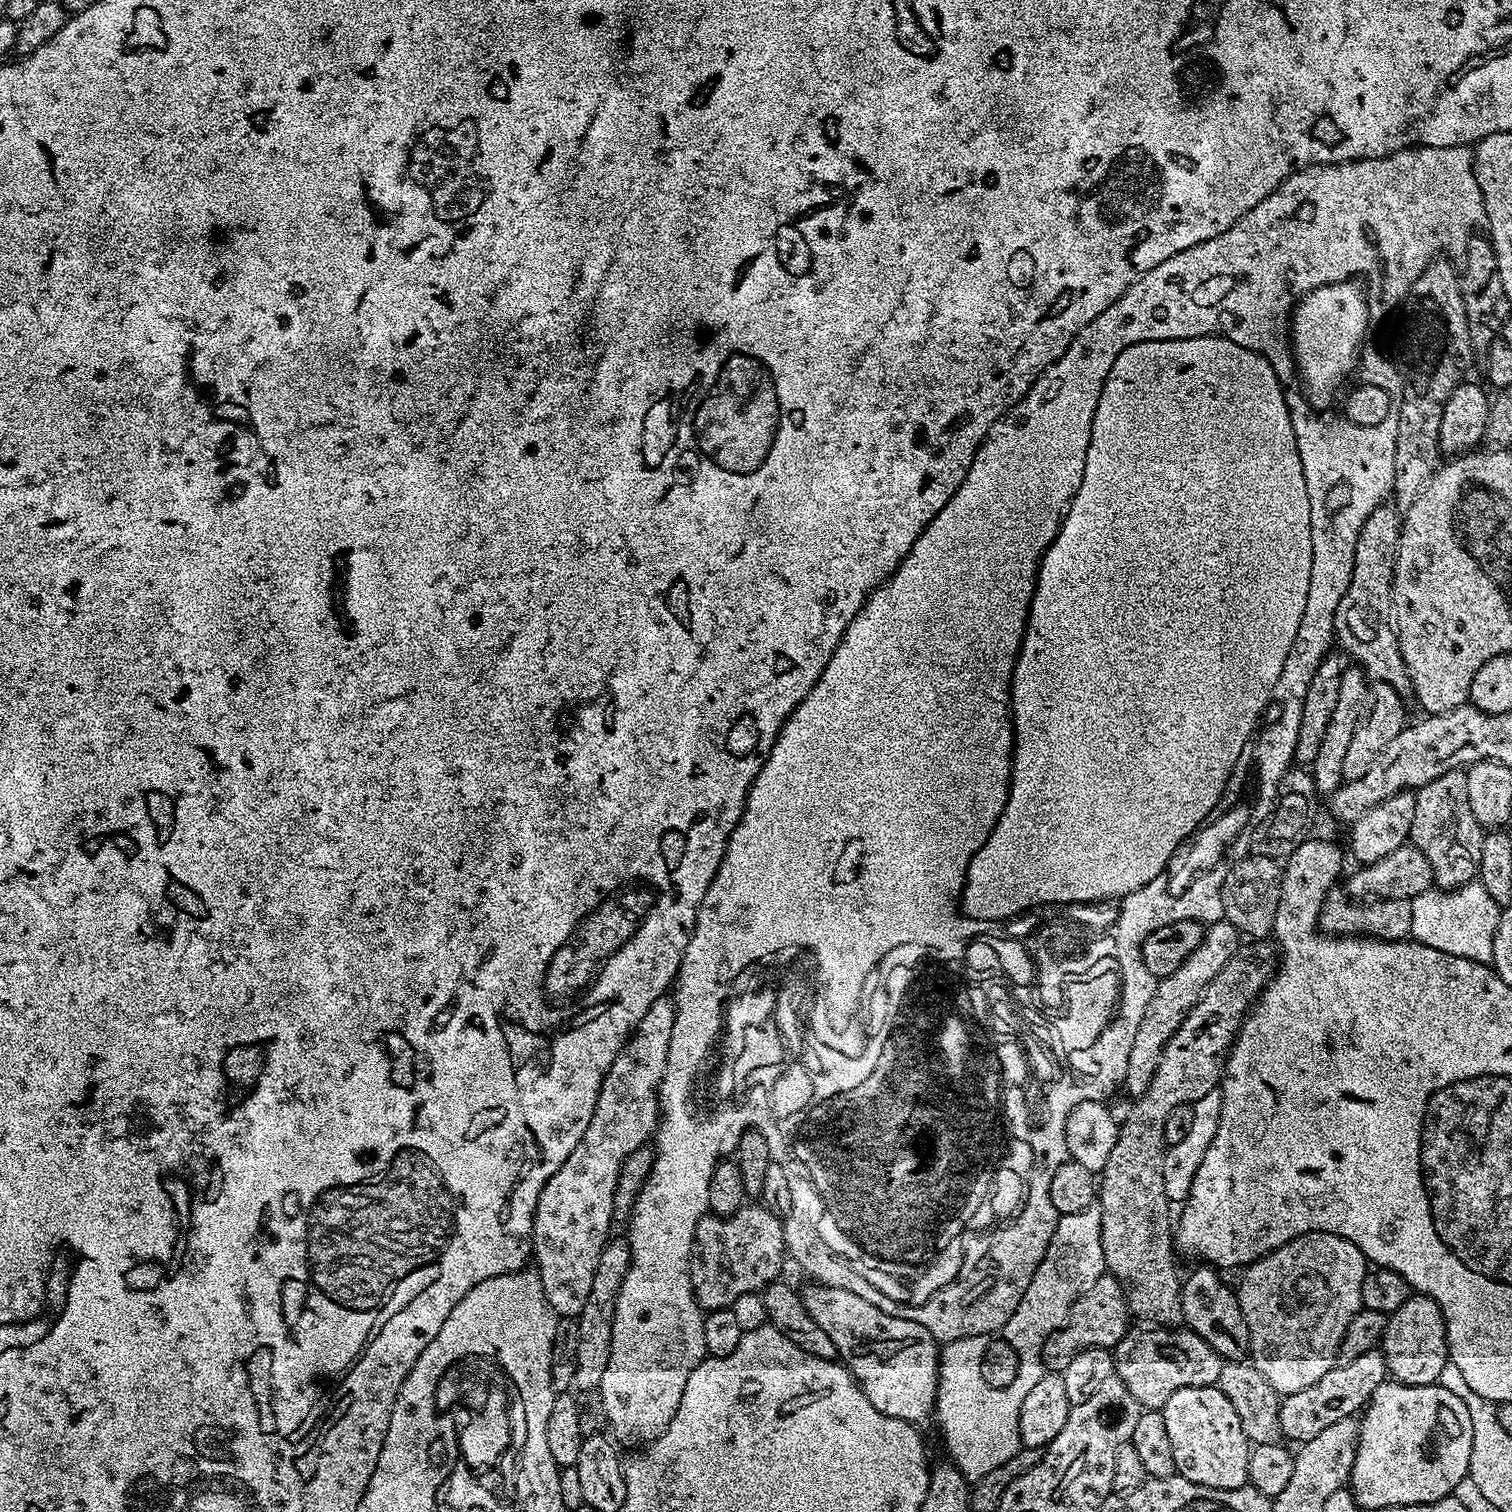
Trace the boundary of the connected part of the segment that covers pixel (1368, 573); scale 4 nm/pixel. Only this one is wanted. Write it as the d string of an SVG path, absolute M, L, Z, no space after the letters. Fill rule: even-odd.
M1385 502L1376 505L1376 509L1369 514L1366 518L1366 522L1362 522L1362 530L1358 534L1358 542L1354 546L1354 570L1352 571L1352 577L1350 578L1350 586L1346 590L1346 594L1342 594L1342 602L1338 602L1338 610L1334 614L1334 640L1338 645L1338 648L1340 644L1341 650L1339 649L1339 651L1343 653L1345 657L1353 656L1353 658L1356 659L1353 661L1355 661L1359 667L1363 668L1364 674L1368 677L1369 681L1394 686L1394 690L1399 696L1408 698L1413 695L1412 683L1410 682L1410 674L1406 670L1406 662L1400 653L1400 639L1396 637L1396 630L1392 619L1392 567L1396 565L1396 544L1400 540L1400 522L1402 516L1398 511L1398 508L1396 512L1395 506L1397 507L1397 505L1395 503L1392 503L1392 505L1391 503L1392 502Z

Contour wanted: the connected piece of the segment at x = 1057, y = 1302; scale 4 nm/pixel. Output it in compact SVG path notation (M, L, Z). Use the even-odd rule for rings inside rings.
M1095 1207L1082 1210L1078 1214L1066 1214L1056 1221L1056 1229L1046 1246L1046 1254L1042 1262L1034 1270L1033 1278L1036 1284L1030 1281L1032 1288L1040 1288L1040 1292L1026 1292L1028 1296L1040 1296L1036 1304L1024 1304L1024 1308L1032 1308L1028 1312L1028 1320L1040 1320L1040 1340L1046 1338L1068 1319L1068 1312L1072 1304L1085 1288L1089 1288L1100 1276L1105 1275L1104 1255L1100 1241L1100 1214Z

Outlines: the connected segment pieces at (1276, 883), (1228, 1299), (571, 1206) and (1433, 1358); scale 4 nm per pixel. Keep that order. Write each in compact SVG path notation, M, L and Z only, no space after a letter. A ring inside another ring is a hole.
M1248 854L1245 857L1245 860L1238 861L1228 873L1223 873L1223 880L1220 884L1220 893L1218 895L1218 904L1220 901L1220 908L1224 911L1221 912L1223 919L1230 921L1245 937L1260 942L1272 936L1274 914L1278 908L1278 898L1280 897L1282 868L1270 856L1254 856Z
M1196 1266L1192 1273L1183 1277L1180 1285L1180 1305L1184 1315L1183 1323L1214 1354L1218 1354L1225 1362L1244 1362L1249 1359L1250 1330L1246 1326L1246 1318L1240 1309L1240 1297L1220 1281L1221 1273L1212 1266Z
M667 995L659 996L654 1006L642 1014L642 1022L638 1022L602 1082L590 1126L586 1126L586 1134L582 1134L578 1146L570 1150L570 1158L566 1158L566 1162L562 1162L562 1166L558 1166L558 1170L546 1181L536 1203L530 1237L534 1264L536 1260L534 1268L544 1287L546 1302L557 1317L575 1318L579 1316L582 1306L586 1306L586 1297L590 1295L590 1286L594 1283L594 1270L598 1270L598 1258L610 1239L608 1231L612 1228L612 1211L616 1208L620 1167L627 1162L628 1156L634 1155L647 1140L649 1143L655 1137L660 1122L660 1080L670 1067L670 1034L674 1030L675 1017L675 999Z
M1423 1294L1409 1295L1396 1312L1391 1313L1384 1338L1378 1345L1384 1353L1388 1367L1388 1376L1401 1384L1435 1384L1442 1374L1442 1366L1450 1363L1448 1355L1448 1331L1444 1325L1444 1315L1428 1296Z

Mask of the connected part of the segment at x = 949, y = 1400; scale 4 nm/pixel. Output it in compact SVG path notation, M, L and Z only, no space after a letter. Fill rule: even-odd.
M971 1336L970 1338L958 1338L947 1341L939 1349L940 1369L936 1375L936 1407L934 1409L934 1420L940 1423L940 1432L944 1435L944 1444L948 1447L947 1459L951 1461L959 1472L963 1472L969 1481L976 1481L980 1474L990 1474L994 1466L1002 1466L1014 1454L1020 1451L1022 1445L1018 1434L1018 1414L1026 1394L1046 1374L1044 1363L1040 1360L1040 1355L1036 1352L1036 1344L1032 1348L1024 1348L1024 1352L1018 1355L1018 1371L1020 1376L1014 1374L1014 1382L1005 1388L991 1388L989 1384L983 1383L980 1379L980 1363L982 1354L986 1350L989 1337ZM976 1439L980 1439L980 1452L972 1448L976 1444Z

